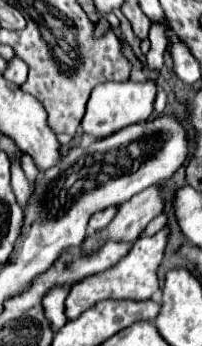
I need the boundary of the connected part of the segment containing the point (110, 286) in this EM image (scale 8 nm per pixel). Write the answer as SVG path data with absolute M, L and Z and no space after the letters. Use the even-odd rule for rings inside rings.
M161 229L153 237L139 237L133 245L133 249L111 269L105 269L103 273L95 273L91 277L85 277L83 281L75 283L67 301L65 301L65 315L67 319L77 319L83 311L93 307L95 303L103 299L131 299L131 301L147 301L159 297L159 283L157 283L157 267L163 259L165 245L167 245L167 233L169 229Z

